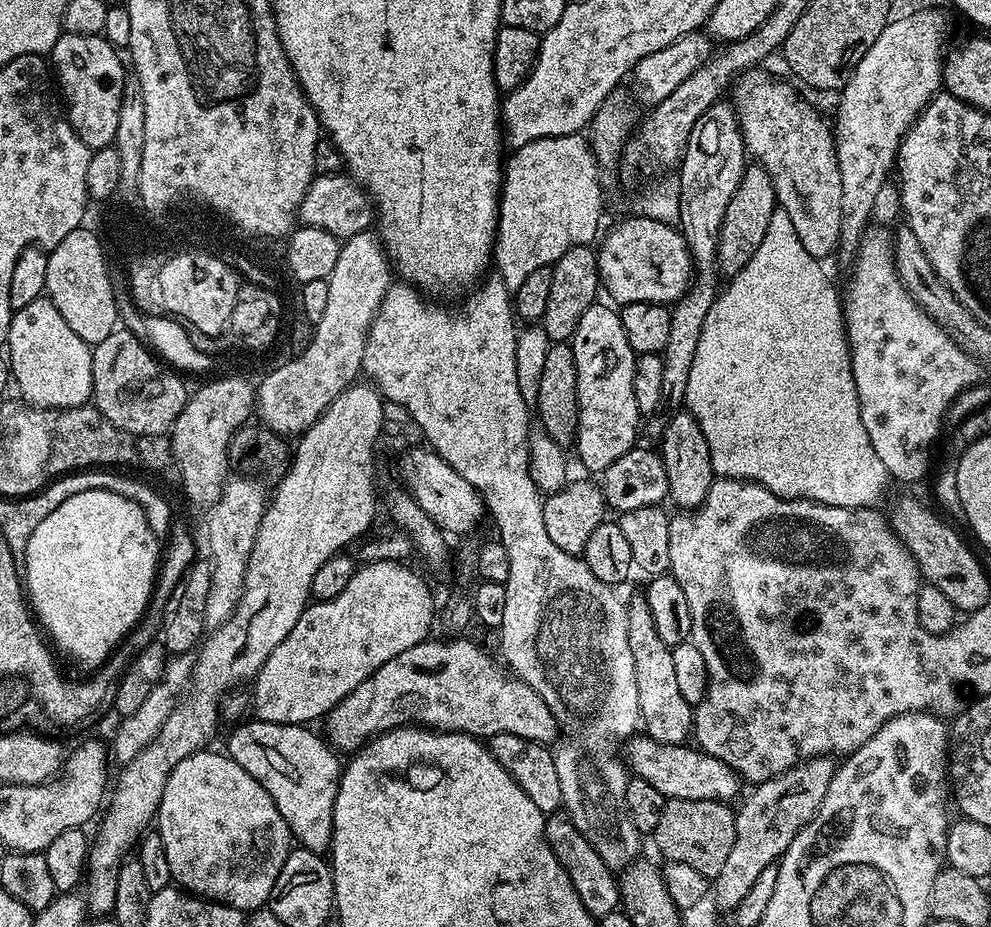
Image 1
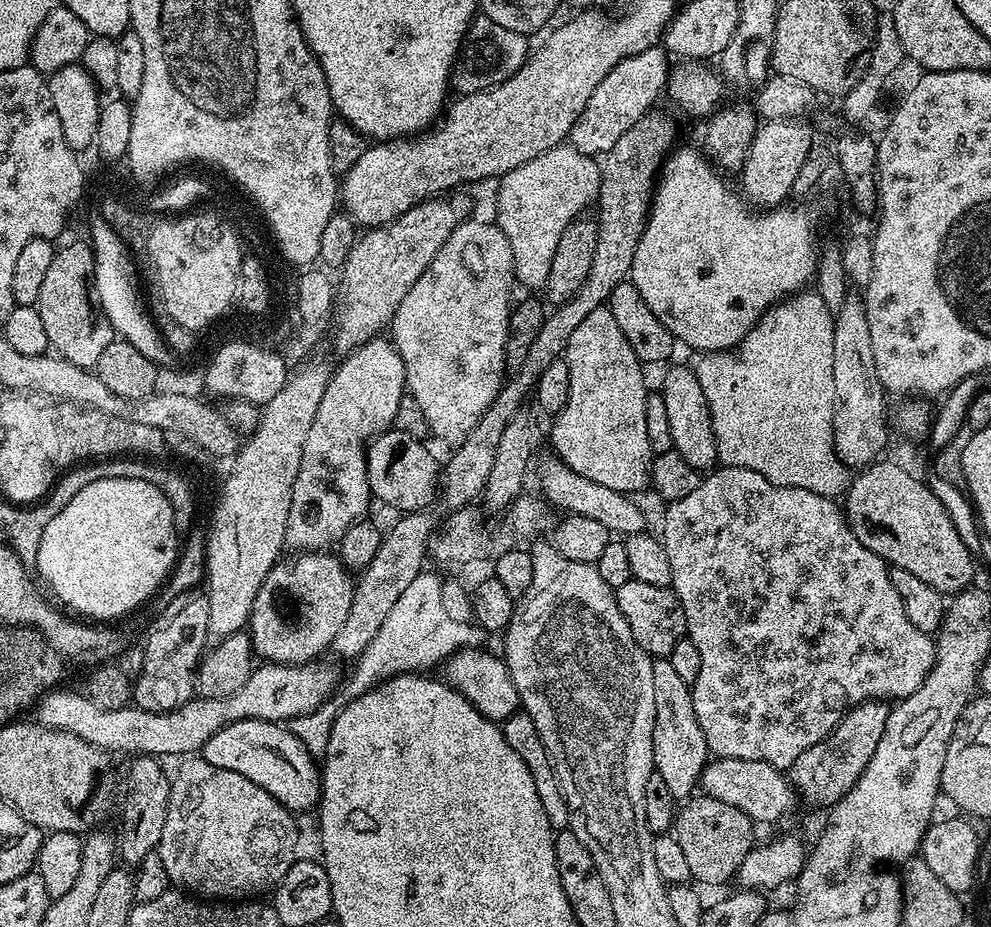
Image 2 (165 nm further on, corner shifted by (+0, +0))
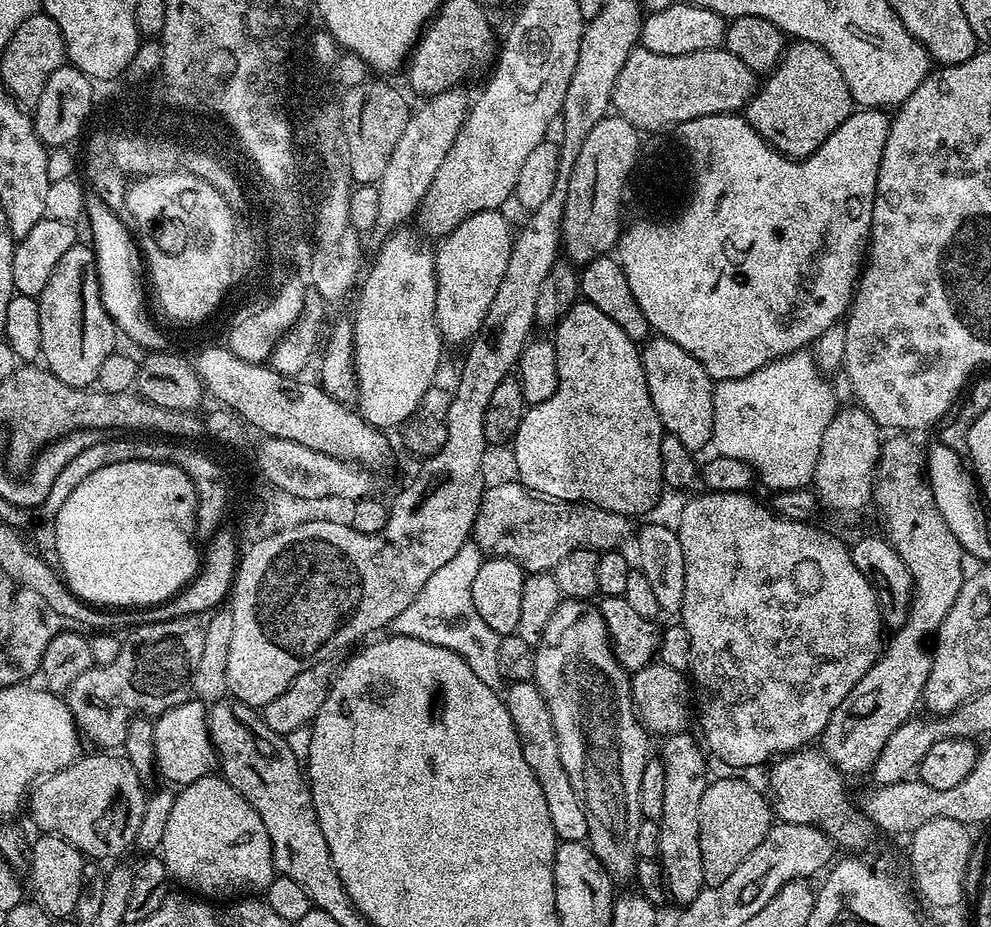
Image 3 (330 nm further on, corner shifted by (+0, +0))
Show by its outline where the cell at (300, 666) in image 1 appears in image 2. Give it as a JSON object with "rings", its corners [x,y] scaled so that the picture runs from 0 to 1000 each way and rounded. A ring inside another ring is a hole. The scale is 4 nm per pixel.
{"rings":[[[312,714],[309,716],[272,716],[263,715],[255,720],[252,731],[240,749],[232,749],[228,754],[208,753],[203,755],[195,753],[183,764],[174,768],[146,768],[144,764],[130,762],[119,766],[103,766],[88,751],[77,746],[65,746],[66,744],[53,744],[46,751],[40,752],[35,761],[35,776],[46,785],[54,785],[58,790],[70,790],[87,800],[91,800],[97,807],[103,807],[110,813],[116,811],[131,811],[142,816],[166,818],[165,816],[178,816],[177,818],[190,818],[201,812],[215,792],[224,787],[224,783],[235,781],[241,777],[272,777],[275,779],[294,779],[299,772],[314,770],[320,764],[326,762],[327,756],[339,745],[341,741],[341,728],[331,716],[324,714]]]}

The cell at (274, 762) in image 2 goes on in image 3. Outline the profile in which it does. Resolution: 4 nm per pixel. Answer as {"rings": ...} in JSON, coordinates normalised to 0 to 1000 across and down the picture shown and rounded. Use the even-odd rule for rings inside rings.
{"rings":[[[191,753],[186,758],[156,773],[154,794],[157,814],[155,828],[158,834],[162,833],[171,841],[169,843],[171,847],[195,846],[200,844],[200,839],[215,836],[220,817],[210,791],[210,764],[207,756]]]}

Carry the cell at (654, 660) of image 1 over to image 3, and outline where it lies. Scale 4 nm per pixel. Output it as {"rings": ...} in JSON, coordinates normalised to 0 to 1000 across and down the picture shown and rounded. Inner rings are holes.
{"rings":[[[693,789],[675,793],[669,800],[668,819],[672,831],[672,852],[668,860],[668,878],[665,882],[664,929],[668,934],[671,959],[676,969],[680,969],[686,977],[692,977],[703,968],[710,957],[710,940],[708,939],[707,908],[704,904],[704,868],[708,865],[708,857],[716,845],[714,824],[710,821],[712,811]]]}

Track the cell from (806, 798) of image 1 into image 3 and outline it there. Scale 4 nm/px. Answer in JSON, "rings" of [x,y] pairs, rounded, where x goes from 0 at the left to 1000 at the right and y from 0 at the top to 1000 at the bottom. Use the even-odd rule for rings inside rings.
{"rings":[[[900,468],[888,480],[888,499],[884,502],[884,520],[882,523],[882,548],[888,551],[892,560],[891,577],[896,586],[906,593],[910,606],[914,606],[914,615],[920,620],[920,654],[916,658],[916,666],[909,677],[899,683],[898,689],[891,696],[888,708],[877,721],[877,725],[869,731],[864,740],[858,744],[855,753],[842,765],[830,793],[825,798],[829,813],[842,825],[847,833],[875,834],[884,825],[884,819],[896,804],[896,798],[913,781],[921,776],[920,768],[930,759],[934,731],[938,727],[940,717],[940,699],[937,691],[943,687],[949,672],[959,662],[959,654],[963,654],[963,645],[967,645],[967,636],[971,636],[975,625],[973,605],[975,600],[969,592],[967,581],[959,574],[958,567],[948,553],[947,543],[942,539],[939,524],[934,517],[933,489],[920,476],[916,468]]]}

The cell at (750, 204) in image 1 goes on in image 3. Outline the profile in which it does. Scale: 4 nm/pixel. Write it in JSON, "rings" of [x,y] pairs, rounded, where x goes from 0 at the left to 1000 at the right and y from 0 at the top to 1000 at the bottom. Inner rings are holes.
{"rings":[[[800,42],[798,46],[791,53],[791,58],[788,60],[782,73],[774,79],[773,85],[775,86],[766,92],[763,100],[759,102],[758,108],[753,113],[753,128],[757,132],[757,136],[761,136],[761,140],[769,150],[772,151],[779,159],[790,166],[790,168],[797,168],[801,173],[810,173],[811,169],[821,166],[821,162],[825,162],[829,157],[829,153],[834,153],[834,149],[838,149],[838,145],[842,145],[842,140],[846,140],[846,136],[850,136],[850,132],[854,132],[854,127],[859,125],[862,120],[860,111],[860,102],[854,93],[854,84],[850,84],[850,76],[846,76],[846,71],[842,71],[842,63],[838,63],[838,58],[834,58],[834,54],[829,54],[829,50],[825,50],[816,43]]]}

